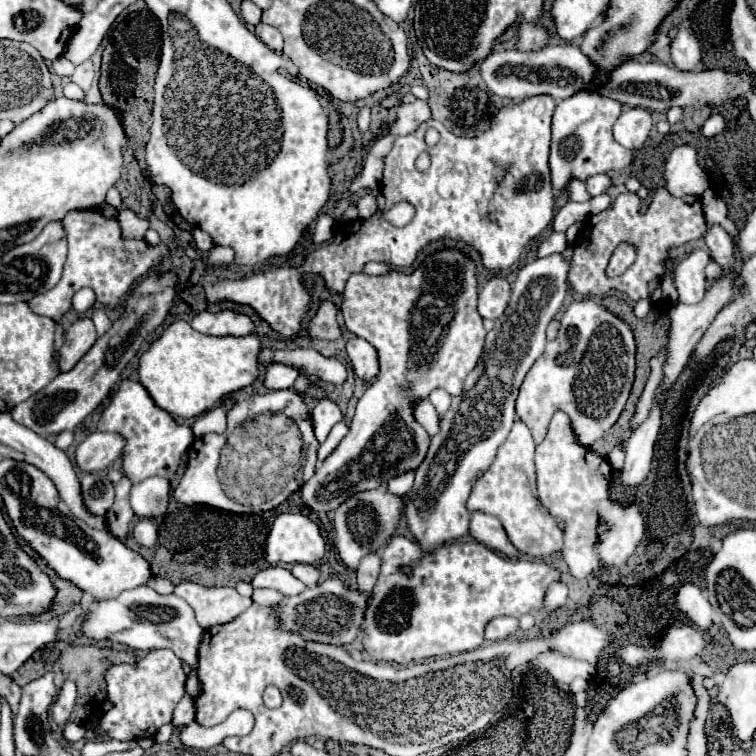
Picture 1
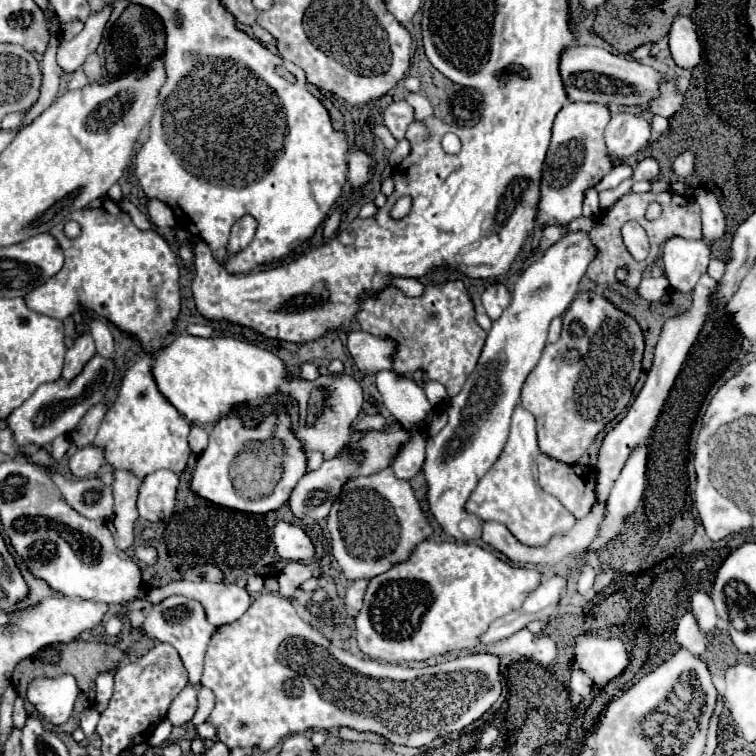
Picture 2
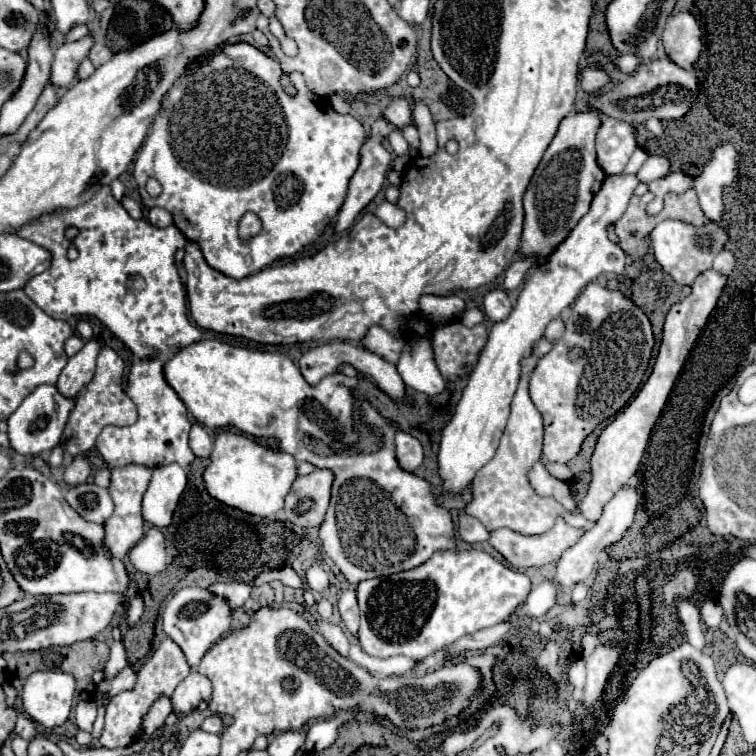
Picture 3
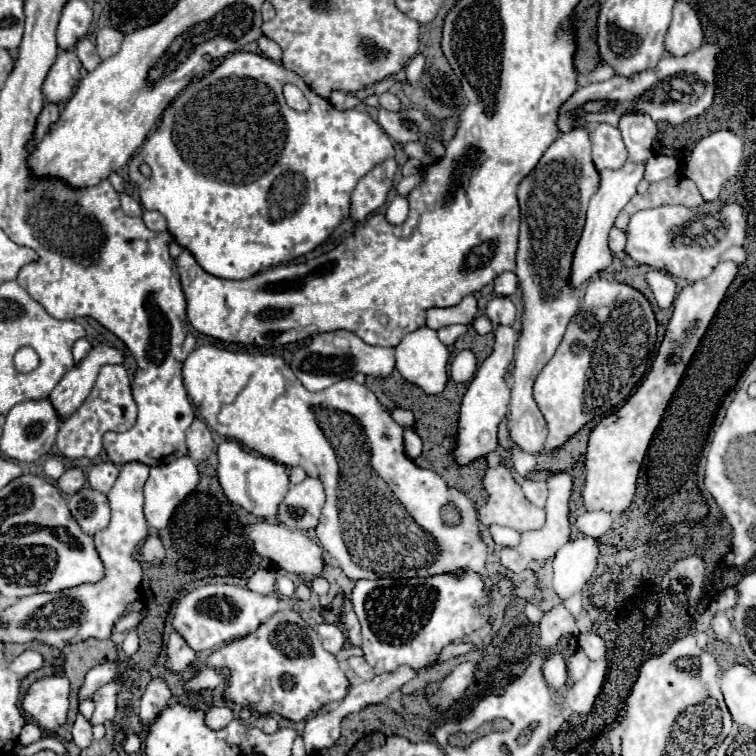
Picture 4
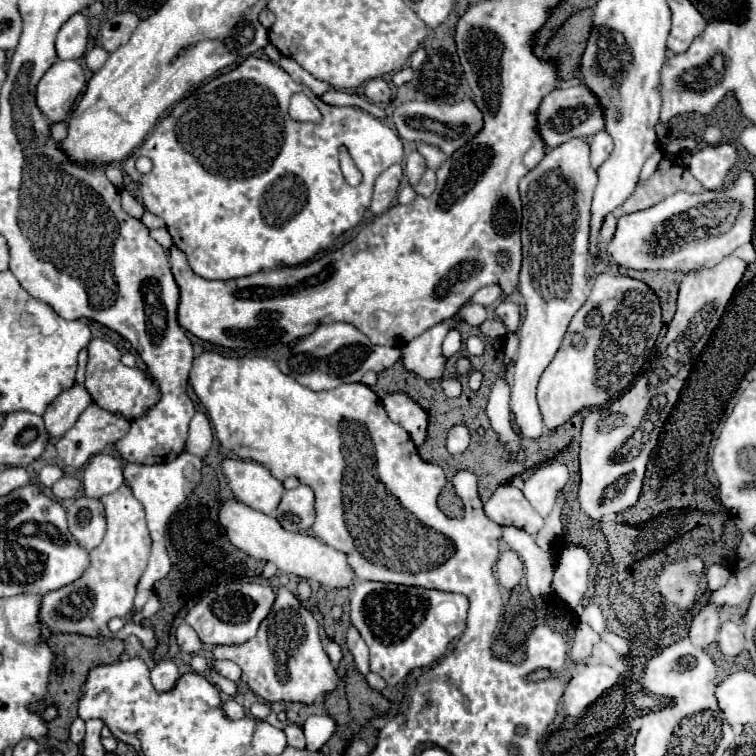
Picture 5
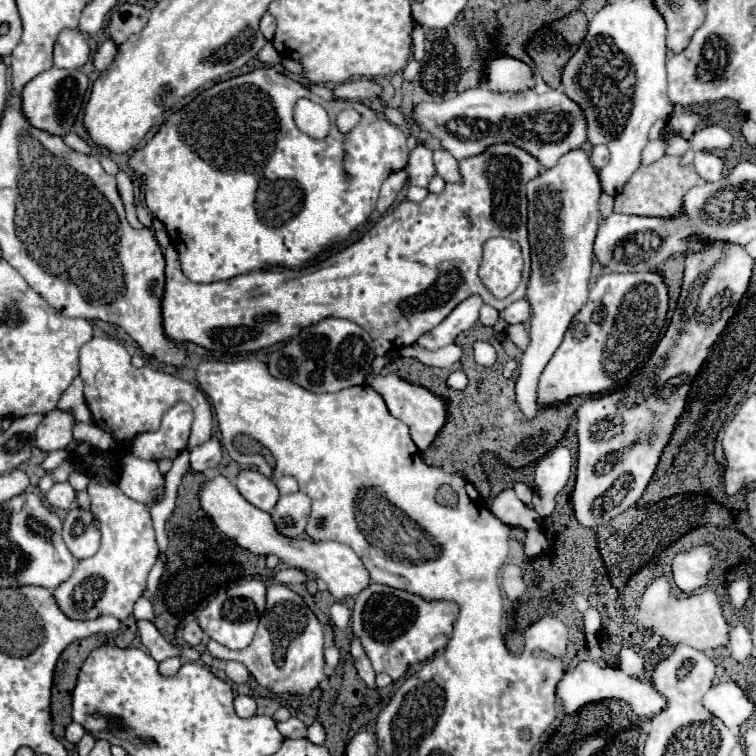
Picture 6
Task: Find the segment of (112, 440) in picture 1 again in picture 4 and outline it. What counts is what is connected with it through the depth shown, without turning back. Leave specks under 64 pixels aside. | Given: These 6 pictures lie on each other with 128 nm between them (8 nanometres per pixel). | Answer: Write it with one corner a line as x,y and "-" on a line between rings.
78,468
66,470
66,472
62,474
62,478
58,478
58,482
56,482
56,486
58,486
66,496
76,494
80,488
84,488
84,484
86,484
86,478
84,478
84,474
82,474

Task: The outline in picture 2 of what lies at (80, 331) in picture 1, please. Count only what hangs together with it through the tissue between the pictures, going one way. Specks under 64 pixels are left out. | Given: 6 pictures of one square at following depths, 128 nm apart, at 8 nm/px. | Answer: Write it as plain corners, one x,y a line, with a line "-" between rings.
82,334
80,338
76,338
74,346
66,350
66,360
64,360
64,370
62,370
62,378
64,380
74,380
82,368
86,366
86,362
96,354
96,348
92,344
92,336
90,334

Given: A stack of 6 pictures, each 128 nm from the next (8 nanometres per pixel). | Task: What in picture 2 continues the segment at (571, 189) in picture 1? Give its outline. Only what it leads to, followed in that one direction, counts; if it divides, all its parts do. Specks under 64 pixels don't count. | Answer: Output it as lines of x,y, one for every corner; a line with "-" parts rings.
590,188
586,192
586,198
584,198
584,216
596,218
600,214
602,214
602,210
600,210
600,204
598,204
598,192
594,188

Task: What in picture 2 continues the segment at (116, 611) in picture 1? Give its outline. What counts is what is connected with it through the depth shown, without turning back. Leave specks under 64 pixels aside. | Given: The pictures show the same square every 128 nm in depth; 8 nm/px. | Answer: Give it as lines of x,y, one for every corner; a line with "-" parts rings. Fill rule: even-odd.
168,596
160,604
150,604
148,600
138,598
138,600
128,604
128,618
130,618
132,626
142,628
152,640
172,644
178,650
180,660
184,662
184,666
190,674
190,682
192,684
200,682
206,646
210,642
210,636
216,632
216,626
212,626
206,620
206,612
204,612
200,602
188,600
186,596
-
200,690
200,694
198,694
198,710
196,710
194,718
192,718
192,724
198,726
198,724
206,722
212,708
214,708
214,694
210,690

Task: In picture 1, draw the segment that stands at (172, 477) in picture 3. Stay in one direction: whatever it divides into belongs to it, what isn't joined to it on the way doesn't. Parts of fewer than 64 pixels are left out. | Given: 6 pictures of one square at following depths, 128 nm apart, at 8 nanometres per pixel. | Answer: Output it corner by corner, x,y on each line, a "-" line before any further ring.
152,476
132,486
130,504
140,518
158,518
166,512
170,498
170,482
160,476

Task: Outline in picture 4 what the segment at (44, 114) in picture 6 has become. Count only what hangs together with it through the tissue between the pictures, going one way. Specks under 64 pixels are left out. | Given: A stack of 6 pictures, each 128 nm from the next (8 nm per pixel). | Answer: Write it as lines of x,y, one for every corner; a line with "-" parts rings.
74,50
60,52
42,86
42,94
44,94
46,102
50,102
50,104
66,102
80,82
80,68
82,68
82,64

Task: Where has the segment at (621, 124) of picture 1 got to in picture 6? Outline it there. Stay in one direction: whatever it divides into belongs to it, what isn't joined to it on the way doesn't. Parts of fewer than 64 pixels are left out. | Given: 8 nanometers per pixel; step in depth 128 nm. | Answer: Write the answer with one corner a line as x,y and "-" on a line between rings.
598,144
596,148
592,148
592,154
590,154
590,160
592,160
592,164
594,164
594,168
602,168
602,166
606,166
606,162
610,160
610,152
608,152
608,148
604,148
604,144

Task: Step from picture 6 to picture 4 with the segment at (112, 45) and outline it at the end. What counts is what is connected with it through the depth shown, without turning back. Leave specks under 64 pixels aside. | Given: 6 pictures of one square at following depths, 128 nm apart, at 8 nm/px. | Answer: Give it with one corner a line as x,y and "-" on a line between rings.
88,38
78,40
78,44
76,44
76,54
78,54
82,66
84,66
88,72
92,72
92,70
100,64
100,56
98,56
98,52
96,52
96,46
94,46

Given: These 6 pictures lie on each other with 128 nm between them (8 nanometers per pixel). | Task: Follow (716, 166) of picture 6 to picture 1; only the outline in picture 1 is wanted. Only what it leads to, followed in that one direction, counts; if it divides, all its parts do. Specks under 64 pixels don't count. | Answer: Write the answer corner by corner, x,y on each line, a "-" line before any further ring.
712,224
704,236
706,246
712,254
712,258
724,268
724,264
732,266
732,238
730,234
720,226
720,224

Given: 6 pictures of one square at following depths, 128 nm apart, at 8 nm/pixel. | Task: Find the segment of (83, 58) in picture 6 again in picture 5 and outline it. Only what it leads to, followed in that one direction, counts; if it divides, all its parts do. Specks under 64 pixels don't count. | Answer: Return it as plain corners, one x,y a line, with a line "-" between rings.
84,14
72,16
58,36
56,36
56,54
60,60
78,60
84,56
88,44
88,20

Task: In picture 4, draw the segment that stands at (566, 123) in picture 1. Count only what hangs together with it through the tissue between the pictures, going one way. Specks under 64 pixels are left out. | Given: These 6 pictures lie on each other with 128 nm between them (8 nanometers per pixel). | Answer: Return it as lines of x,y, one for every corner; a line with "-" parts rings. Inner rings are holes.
582,128
556,138
536,168
520,182
518,202
522,212
516,276
520,282
524,312
516,350
516,366
510,388
510,436
526,452
538,454
546,440
546,420
534,402
532,386
540,370
554,356
570,318
578,312
578,294
570,286
574,250
584,230
590,196
598,188
598,170
590,156
590,136
-
498,448
498,452
492,452
488,458
488,472
484,476
484,488
488,490
490,498
488,502
478,510
480,512
480,522
488,528
492,524
500,524
500,526
508,526
508,528
514,528
518,532
528,532
528,530
538,530
544,526
544,520
546,520
546,512
542,508
536,508
530,500
524,498
522,494
522,488
512,480
510,476
510,470
504,468
500,464
500,458
506,456
510,458
510,452
504,450
504,448

